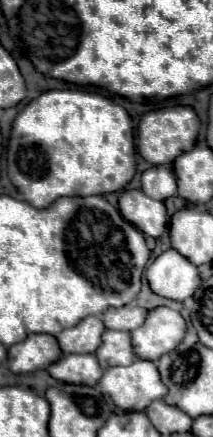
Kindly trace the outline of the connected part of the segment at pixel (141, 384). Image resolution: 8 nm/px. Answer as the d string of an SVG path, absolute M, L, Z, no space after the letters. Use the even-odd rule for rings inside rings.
M137 358L131 366L113 366L103 372L99 386L119 410L145 410L167 392L155 362Z

